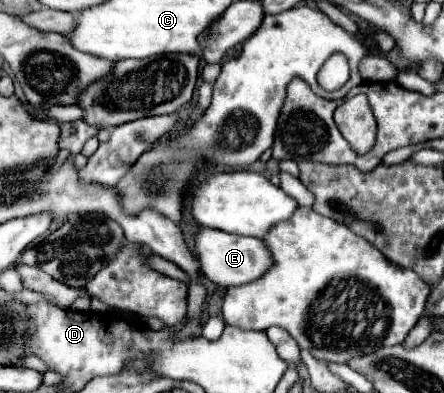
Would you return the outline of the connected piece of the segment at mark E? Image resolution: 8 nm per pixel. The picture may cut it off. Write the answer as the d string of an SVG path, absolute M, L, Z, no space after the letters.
M200 228L194 236L194 256L200 262L200 272L214 284L220 286L238 286L256 280L262 276L266 266L270 266L270 252L266 250L264 240L260 238L246 238L228 234L214 228Z

